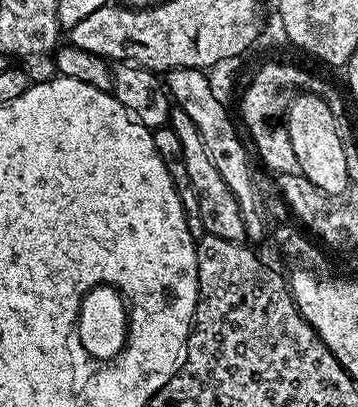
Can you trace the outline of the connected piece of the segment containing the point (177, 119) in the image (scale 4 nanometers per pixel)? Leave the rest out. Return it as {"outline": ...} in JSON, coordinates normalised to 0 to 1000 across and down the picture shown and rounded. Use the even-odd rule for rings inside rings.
{"outline":[[[486,263],[478,275],[478,310],[489,329],[500,329],[500,349],[511,349],[511,398],[522,408],[522,437],[534,437],[534,457],[545,457],[545,486],[556,486],[556,536],[567,536],[567,555],[581,577],[601,585],[634,585],[634,595],[676,597],[687,587],[679,516],[634,459],[634,447],[612,430],[612,418],[578,388],[578,369],[567,361],[567,339],[556,339],[556,310],[511,280],[511,270]]]}

